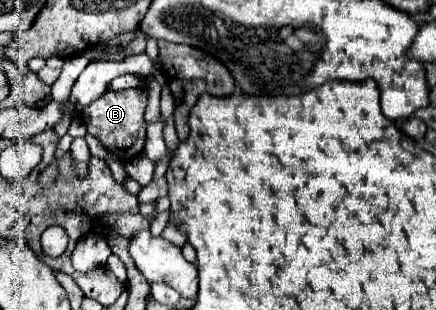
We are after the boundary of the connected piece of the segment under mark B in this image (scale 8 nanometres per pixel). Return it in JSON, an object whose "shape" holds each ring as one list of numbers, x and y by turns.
{"shape":[[137,86,137,88,129,88,129,90,108,90,93,104,89,104,89,108,85,108,85,112,81,112,81,120,87,126,87,132,91,136,99,138,99,142,109,152,113,152,121,160,129,160,129,158,141,154,144,149,146,122,143,120,143,114,147,108,147,98,149,98,147,86]]}

